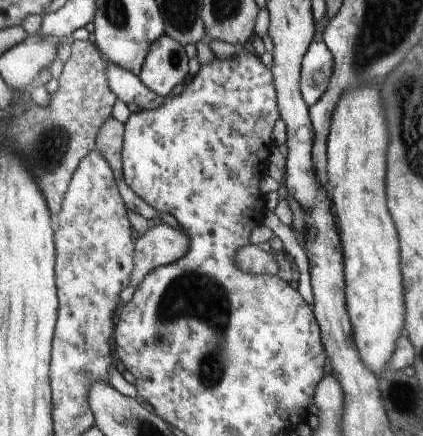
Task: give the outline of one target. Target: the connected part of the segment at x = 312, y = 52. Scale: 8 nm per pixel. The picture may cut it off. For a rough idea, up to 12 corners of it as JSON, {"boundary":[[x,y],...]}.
{"boundary":[[324,41],[303,58],[302,94],[318,103],[334,73],[334,56]]}

